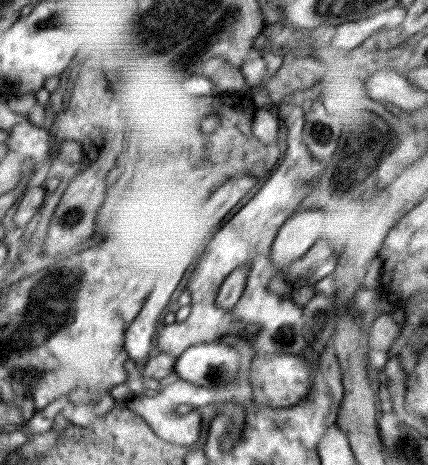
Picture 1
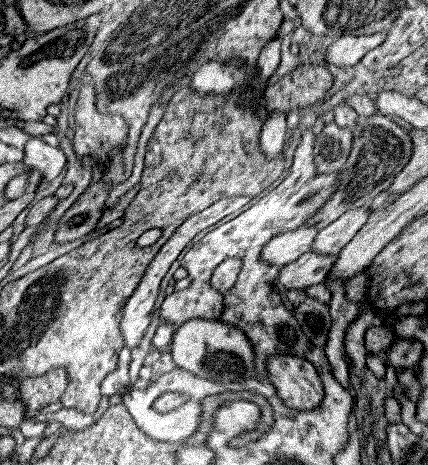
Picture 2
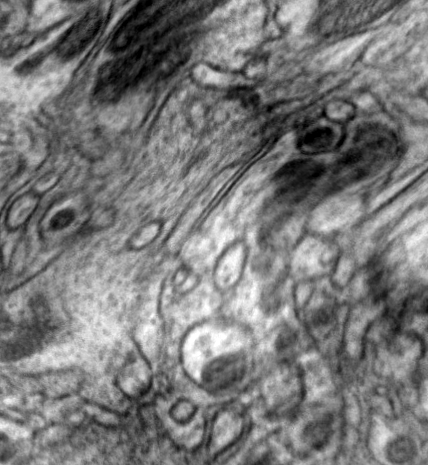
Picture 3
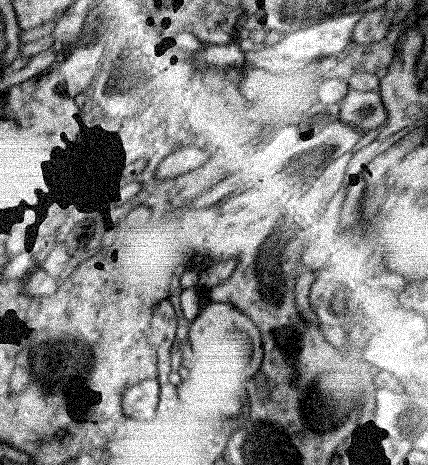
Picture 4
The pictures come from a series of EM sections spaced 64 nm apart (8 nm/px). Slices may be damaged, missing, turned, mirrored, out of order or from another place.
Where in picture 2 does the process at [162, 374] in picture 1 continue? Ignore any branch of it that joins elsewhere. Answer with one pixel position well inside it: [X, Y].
[162, 339]

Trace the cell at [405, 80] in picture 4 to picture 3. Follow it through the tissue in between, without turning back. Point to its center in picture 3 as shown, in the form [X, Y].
[419, 139]

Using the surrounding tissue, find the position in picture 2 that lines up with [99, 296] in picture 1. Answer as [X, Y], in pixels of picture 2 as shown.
[96, 280]

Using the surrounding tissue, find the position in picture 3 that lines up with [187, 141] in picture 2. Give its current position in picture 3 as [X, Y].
[188, 120]

